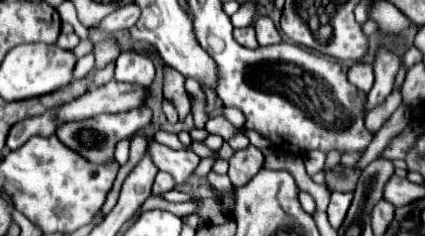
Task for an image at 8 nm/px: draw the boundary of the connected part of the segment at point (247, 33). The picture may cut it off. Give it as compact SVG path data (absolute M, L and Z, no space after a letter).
M251 25L249 27L243 27L243 29L233 29L233 37L235 37L235 41L239 45L249 47L249 49L255 49L259 45L257 39L255 39L255 31L253 31Z

